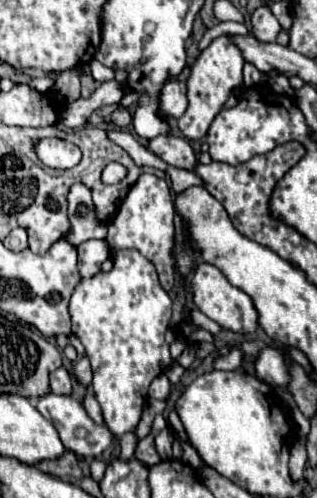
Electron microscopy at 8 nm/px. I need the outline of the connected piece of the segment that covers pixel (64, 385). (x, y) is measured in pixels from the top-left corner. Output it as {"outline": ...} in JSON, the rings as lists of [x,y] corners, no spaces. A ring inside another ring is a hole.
{"outline":[[[60,367],[50,375],[50,389],[56,395],[70,395],[72,393],[72,375]]]}

